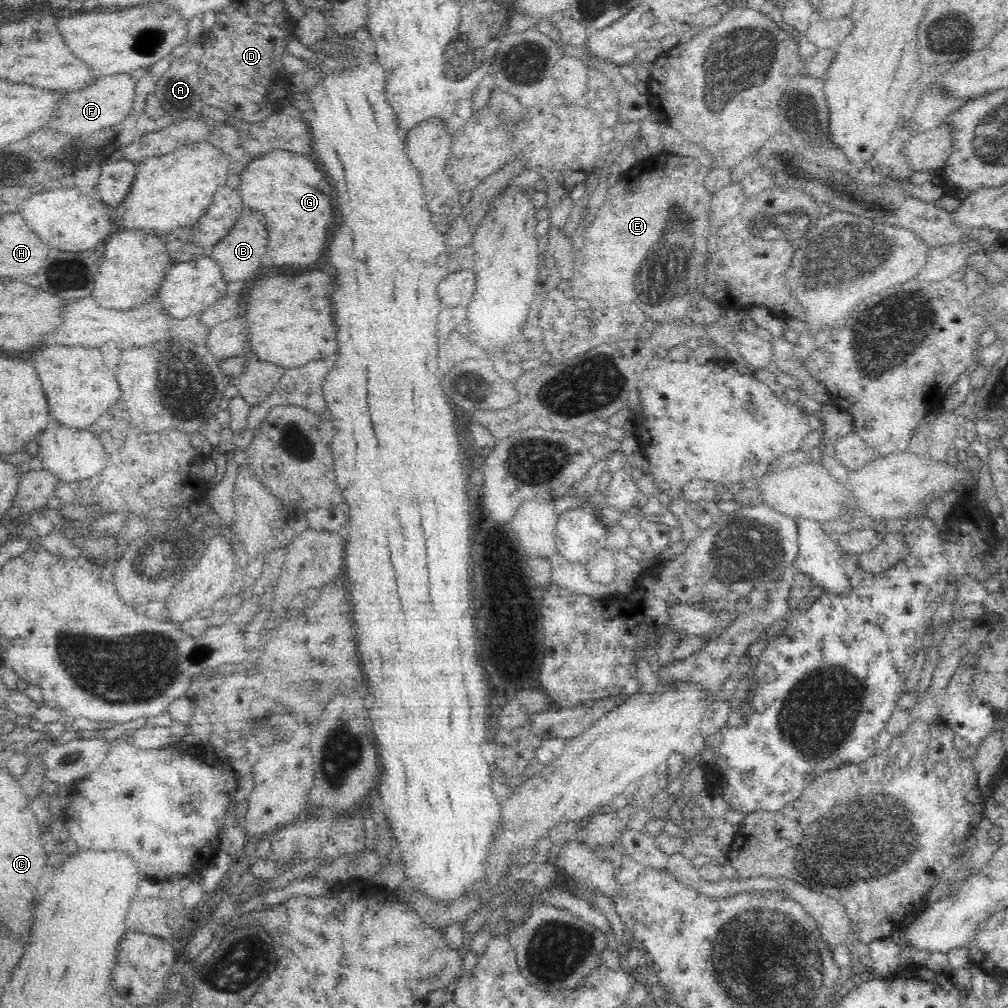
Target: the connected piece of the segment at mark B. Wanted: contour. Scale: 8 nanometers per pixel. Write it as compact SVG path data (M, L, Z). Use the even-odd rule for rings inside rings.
M244 208L242 216L236 222L236 226L232 228L232 232L224 240L220 240L220 244L209 249L212 250L210 257L220 263L226 281L236 282L249 279L253 275L252 272L256 272L267 261L268 227L266 226L266 216L262 216L262 212Z

